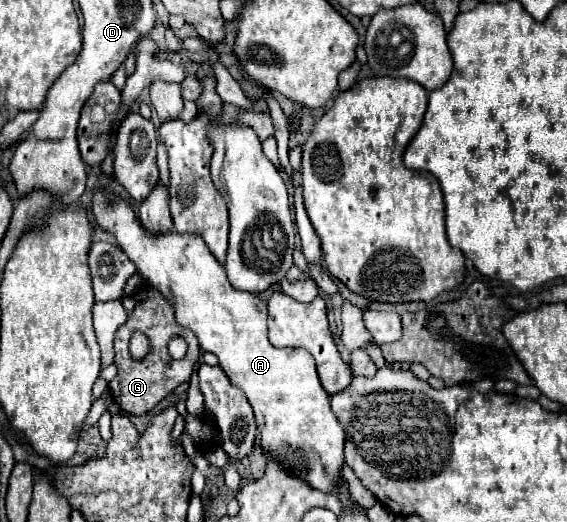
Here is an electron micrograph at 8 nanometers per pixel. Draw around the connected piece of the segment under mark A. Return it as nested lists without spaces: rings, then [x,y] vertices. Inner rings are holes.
[[[95,192],[93,216],[101,228],[109,230],[117,238],[117,244],[135,262],[139,274],[143,274],[151,286],[155,286],[163,296],[167,296],[167,300],[171,300],[179,324],[183,324],[183,328],[191,328],[197,334],[201,348],[205,352],[213,352],[219,358],[219,364],[231,380],[231,384],[239,386],[247,394],[247,400],[253,406],[257,418],[263,454],[281,462],[287,472],[291,472],[295,478],[305,480],[311,488],[321,490],[325,494],[333,494],[343,480],[341,470],[345,464],[345,430],[331,410],[331,396],[323,390],[319,382],[313,356],[303,348],[273,348],[273,344],[267,338],[267,304],[251,292],[233,288],[227,280],[227,274],[223,272],[223,266],[215,260],[215,256],[211,256],[209,248],[203,244],[199,236],[179,232],[163,236],[147,234],[147,230],[141,228],[133,208],[125,200],[115,200],[109,192]]]

